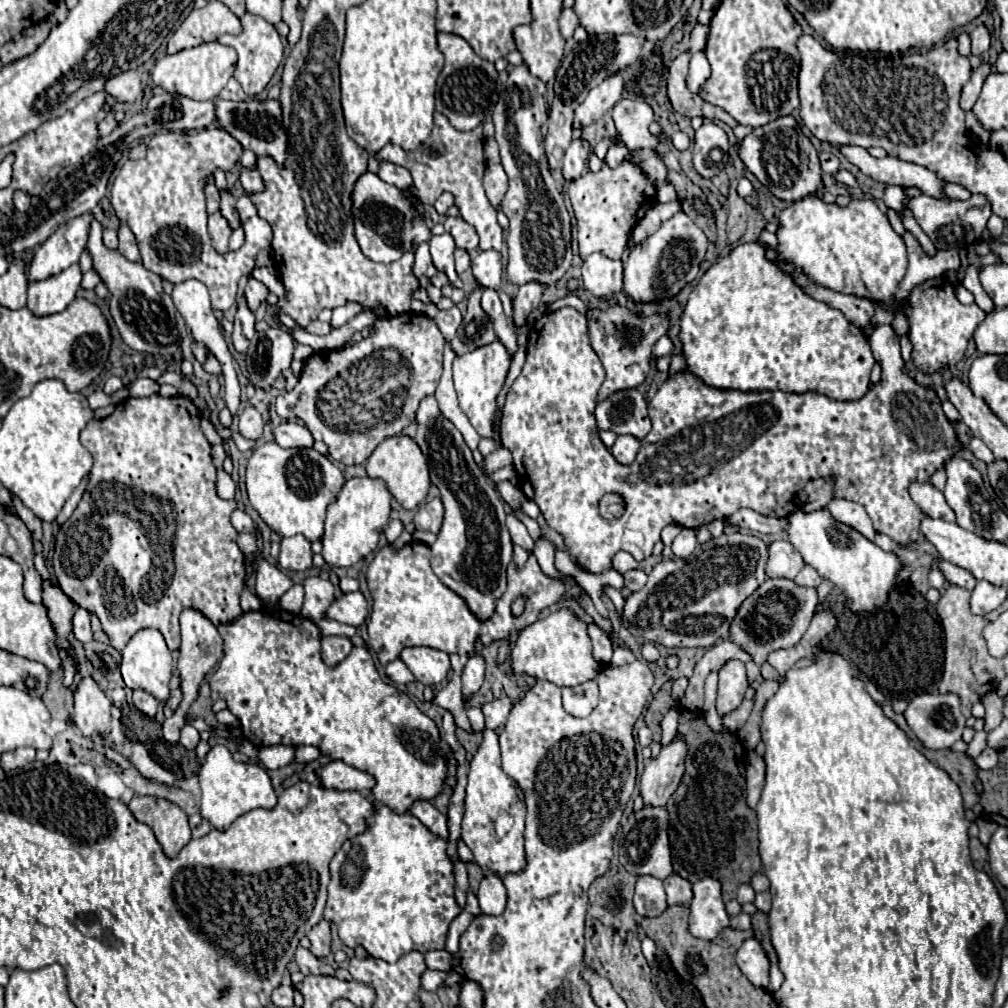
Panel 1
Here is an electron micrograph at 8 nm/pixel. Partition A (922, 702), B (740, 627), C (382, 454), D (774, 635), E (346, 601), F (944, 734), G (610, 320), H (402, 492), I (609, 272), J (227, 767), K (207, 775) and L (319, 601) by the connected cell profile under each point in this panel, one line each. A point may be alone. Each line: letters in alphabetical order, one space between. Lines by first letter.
A F
B D
C H
E
G
I
J K
L

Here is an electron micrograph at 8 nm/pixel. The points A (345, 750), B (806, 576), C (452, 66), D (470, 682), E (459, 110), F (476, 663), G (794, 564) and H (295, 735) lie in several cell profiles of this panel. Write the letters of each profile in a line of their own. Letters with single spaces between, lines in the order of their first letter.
A H
B
C E
D F
G

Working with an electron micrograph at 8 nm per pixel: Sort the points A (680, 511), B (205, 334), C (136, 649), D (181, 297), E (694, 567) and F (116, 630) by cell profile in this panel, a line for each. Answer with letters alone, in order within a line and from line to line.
A
B D
C
E
F

